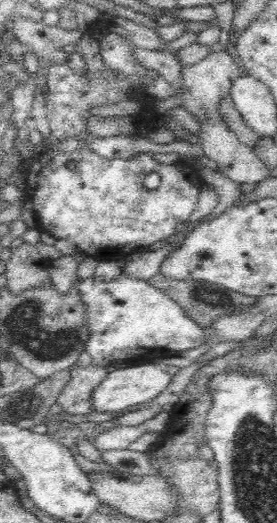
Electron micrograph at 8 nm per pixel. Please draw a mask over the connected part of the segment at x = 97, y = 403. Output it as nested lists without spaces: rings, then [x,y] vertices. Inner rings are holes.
[[[153,362],[122,367],[122,370],[110,371],[106,378],[93,390],[91,400],[94,411],[98,413],[111,412],[122,414],[124,410],[141,403],[150,403],[158,396],[172,380],[167,370],[156,366]]]

